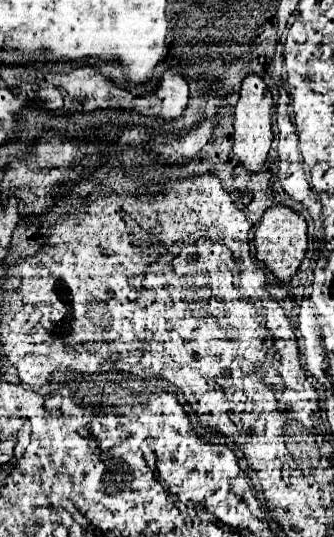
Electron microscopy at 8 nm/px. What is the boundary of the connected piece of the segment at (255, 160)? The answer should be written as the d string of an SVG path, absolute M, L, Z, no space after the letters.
M246 76L240 90L240 100L234 110L234 134L232 134L232 152L238 162L250 172L260 172L268 160L268 150L272 144L272 94L266 88L260 76Z

